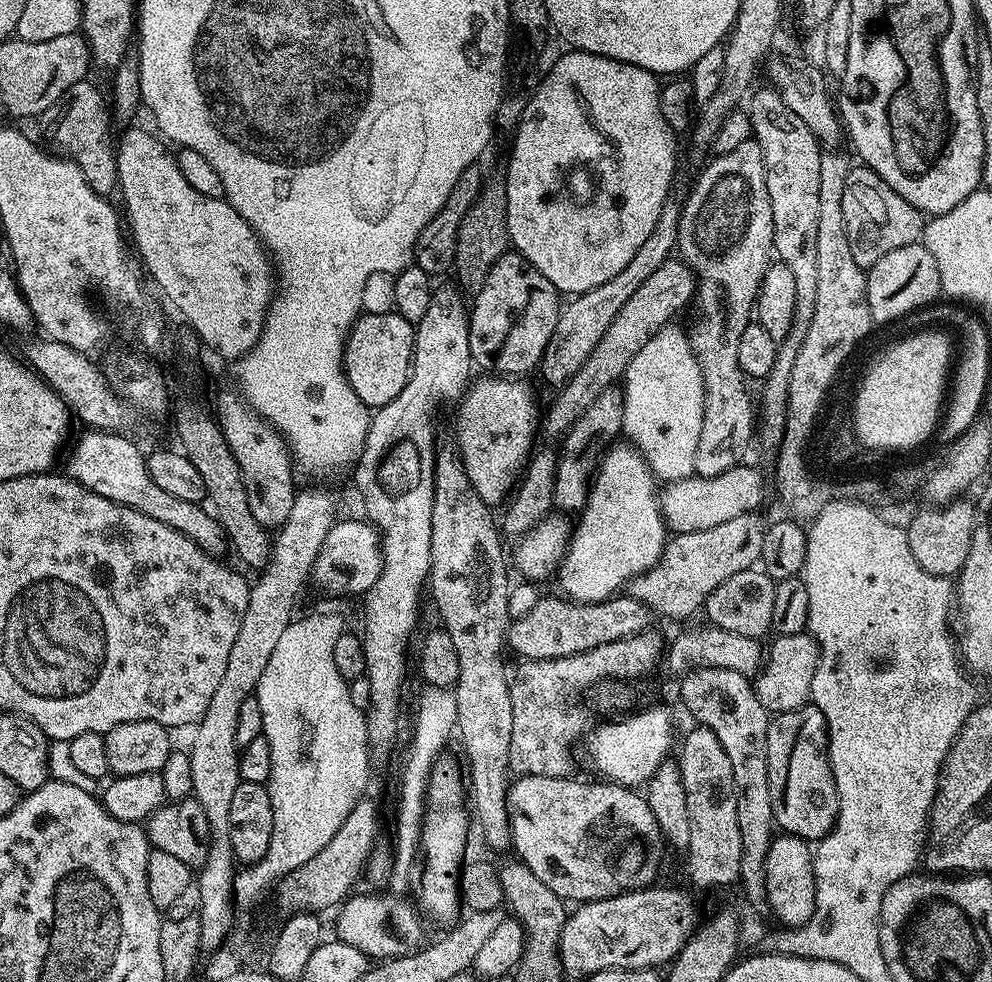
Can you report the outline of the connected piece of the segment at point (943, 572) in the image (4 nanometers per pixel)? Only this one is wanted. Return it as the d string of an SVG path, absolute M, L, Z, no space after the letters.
M957 498L939 506L927 506L928 508L922 509L909 524L906 524L908 541L910 542L910 554L914 554L918 566L922 566L922 570L926 570L935 576L952 578L963 568L966 562L966 554L970 554L972 535L976 525L976 509L971 503L967 504L966 501L967 499Z

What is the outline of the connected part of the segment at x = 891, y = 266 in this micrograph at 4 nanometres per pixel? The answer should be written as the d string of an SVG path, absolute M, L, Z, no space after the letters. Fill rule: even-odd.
M920 242L902 246L902 250L893 250L891 254L886 254L886 258L878 258L878 262L867 269L866 275L868 305L872 319L877 325L888 324L907 312L927 308L941 295L938 266L934 266L930 250L926 250Z

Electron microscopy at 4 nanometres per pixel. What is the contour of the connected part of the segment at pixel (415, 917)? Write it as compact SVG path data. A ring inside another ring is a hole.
M349 896L335 913L335 939L354 946L354 950L362 950L376 962L415 952L422 944L420 939L424 936L425 921L417 905L411 899L408 900L400 896Z

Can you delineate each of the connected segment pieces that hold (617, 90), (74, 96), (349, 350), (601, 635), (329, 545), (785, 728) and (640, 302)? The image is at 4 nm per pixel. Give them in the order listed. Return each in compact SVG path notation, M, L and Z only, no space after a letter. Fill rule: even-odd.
M568 50L565 56L560 56L553 62L552 69L548 73L544 72L539 77L536 92L530 98L524 116L514 129L516 137L512 140L512 153L508 156L508 173L504 172L502 176L506 188L508 238L511 247L521 256L525 256L561 294L579 294L586 290L594 290L594 286L602 286L602 282L610 282L610 278L614 278L614 274L619 274L629 264L630 258L638 254L642 242L650 238L650 230L654 230L658 214L662 214L662 206L670 199L671 192L668 191L671 190L672 179L676 176L677 137L662 114L660 105L662 84L656 80L659 80L657 73L642 66L618 62L614 58L589 52Z
M88 78L82 79L69 90L62 104L64 113L56 120L52 140L56 143L55 151L76 163L78 170L82 170L86 182L90 182L90 186L99 196L111 197L118 188L114 136L112 140L114 116L105 93L103 96L99 86L91 84L90 81Z
M395 310L388 312L372 312L361 315L348 332L348 341L344 343L344 373L358 398L369 410L386 406L386 402L394 402L398 394L402 394L402 386L406 386L408 372L412 369L412 345L414 343L414 326L406 322Z
M617 594L603 604L577 604L559 595L541 595L526 614L516 616L508 625L506 644L524 660L549 660L589 652L606 642L618 642L653 627L654 613L638 598Z
M337 519L330 534L326 534L326 542L322 542L322 550L312 563L310 584L321 588L324 592L336 596L339 592L360 592L366 594L374 582L378 582L378 574L384 569L384 555L380 553L380 533L367 519Z
M809 702L803 708L779 713L769 723L766 744L770 746L766 748L772 748L770 752L774 752L776 744L786 744L792 740L796 740L796 744L788 768L794 770L790 772L794 776L788 776L790 780L786 794L770 796L772 818L781 833L797 836L800 840L818 842L836 824L838 796L834 786L834 774L828 761L828 727L824 724L824 715L816 709L815 704Z
M669 258L666 262L662 262L662 266L658 266L658 270L654 270L654 274L650 274L650 278L646 278L646 282L638 286L638 290L634 290L630 302L626 302L626 306L618 310L614 322L610 322L610 330L602 334L602 342L598 342L590 358L582 362L582 370L578 370L578 374L571 376L568 383L557 391L560 393L553 398L552 405L546 408L539 421L539 435L556 442L563 437L565 432L569 432L574 422L578 422L578 418L586 414L590 402L594 402L598 394L613 387L623 377L634 354L638 354L638 350L642 350L642 346L646 346L648 339L658 334L658 330L669 327L675 321L672 319L691 300L694 300L697 292L697 273L689 268L683 259Z

